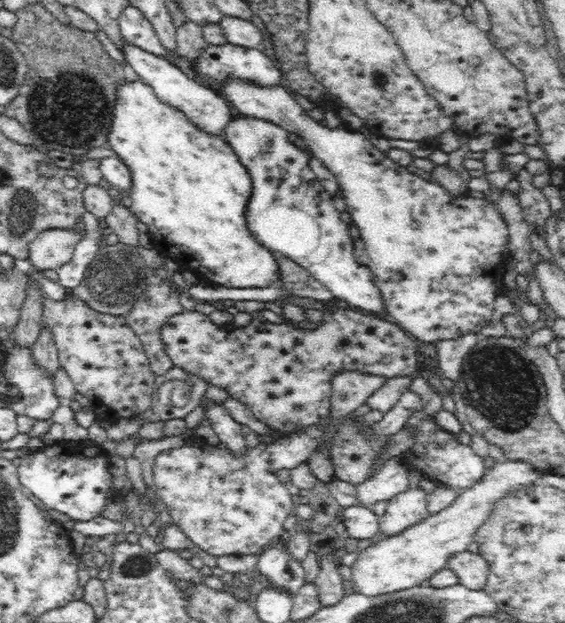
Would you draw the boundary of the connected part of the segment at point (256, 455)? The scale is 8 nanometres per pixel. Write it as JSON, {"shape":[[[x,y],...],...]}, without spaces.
{"shape":[[[319,423],[318,426],[310,426],[302,432],[297,434],[290,434],[286,437],[280,438],[278,441],[271,444],[259,444],[253,449],[248,448],[247,452],[242,455],[234,455],[230,453],[228,448],[216,449],[216,447],[210,447],[208,443],[192,443],[192,445],[186,444],[180,448],[173,448],[170,450],[164,450],[155,457],[153,469],[154,469],[154,486],[155,493],[165,505],[168,514],[170,515],[173,525],[180,527],[184,535],[195,543],[201,550],[210,553],[210,555],[248,555],[248,553],[262,553],[264,547],[276,537],[284,532],[284,521],[288,515],[294,514],[294,509],[297,504],[296,493],[291,488],[282,485],[282,483],[276,477],[275,472],[280,469],[292,470],[296,465],[308,462],[308,459],[314,455],[316,448],[321,445],[321,441],[324,440],[325,424]]]}

